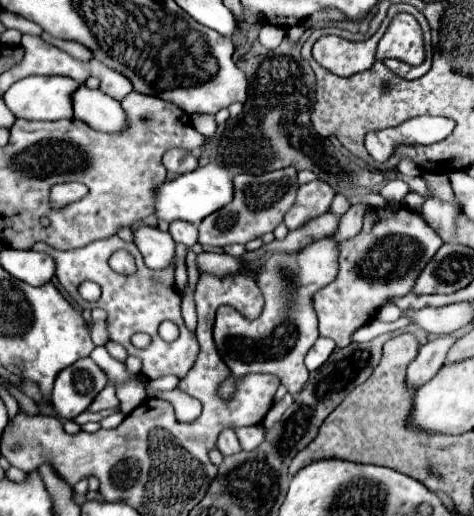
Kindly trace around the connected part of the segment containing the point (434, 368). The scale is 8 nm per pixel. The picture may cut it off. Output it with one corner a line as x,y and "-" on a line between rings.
443,336
443,338
437,338
433,342
421,346
419,348
419,356
407,368
407,386
417,390
427,380
431,380
431,376
435,376
435,372
439,372
439,368
443,366
445,354
453,346
455,340
457,338

